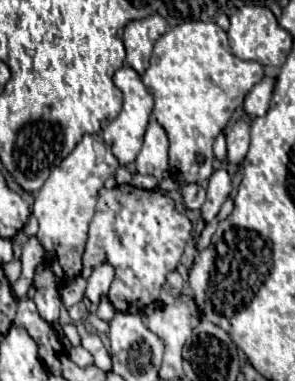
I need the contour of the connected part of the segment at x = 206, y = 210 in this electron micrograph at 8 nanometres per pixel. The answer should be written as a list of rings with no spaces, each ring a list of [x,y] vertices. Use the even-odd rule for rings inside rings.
[[[215,170],[213,176],[209,178],[209,186],[207,186],[207,200],[201,208],[201,218],[205,224],[209,224],[211,220],[215,220],[215,216],[219,214],[223,202],[229,198],[231,194],[231,180],[229,174],[225,170]]]

